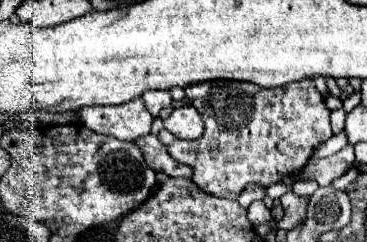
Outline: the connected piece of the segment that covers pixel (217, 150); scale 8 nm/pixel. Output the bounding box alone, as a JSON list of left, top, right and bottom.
[168,80,332,200]

